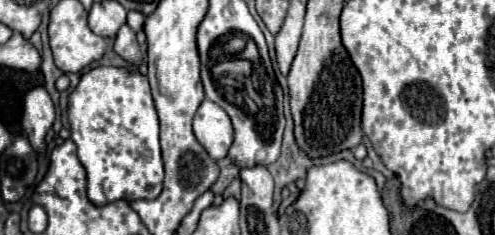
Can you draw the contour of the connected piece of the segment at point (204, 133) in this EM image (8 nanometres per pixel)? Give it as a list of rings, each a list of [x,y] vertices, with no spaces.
[[[207,98],[201,102],[193,118],[193,132],[213,160],[223,160],[227,156],[233,142],[233,126],[227,112],[215,102]]]

